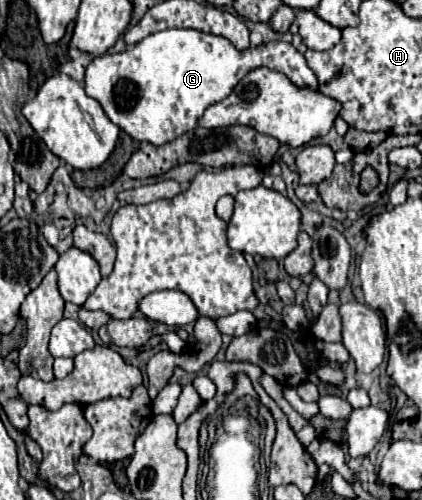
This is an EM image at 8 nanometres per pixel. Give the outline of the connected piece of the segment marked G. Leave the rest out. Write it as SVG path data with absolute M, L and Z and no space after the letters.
M170 28L146 36L124 52L94 58L86 68L84 90L90 98L100 102L106 116L130 138L162 146L194 130L204 110L224 100L234 86L258 66L286 74L298 88L318 88L316 74L290 42L276 40L240 52L224 36Z

